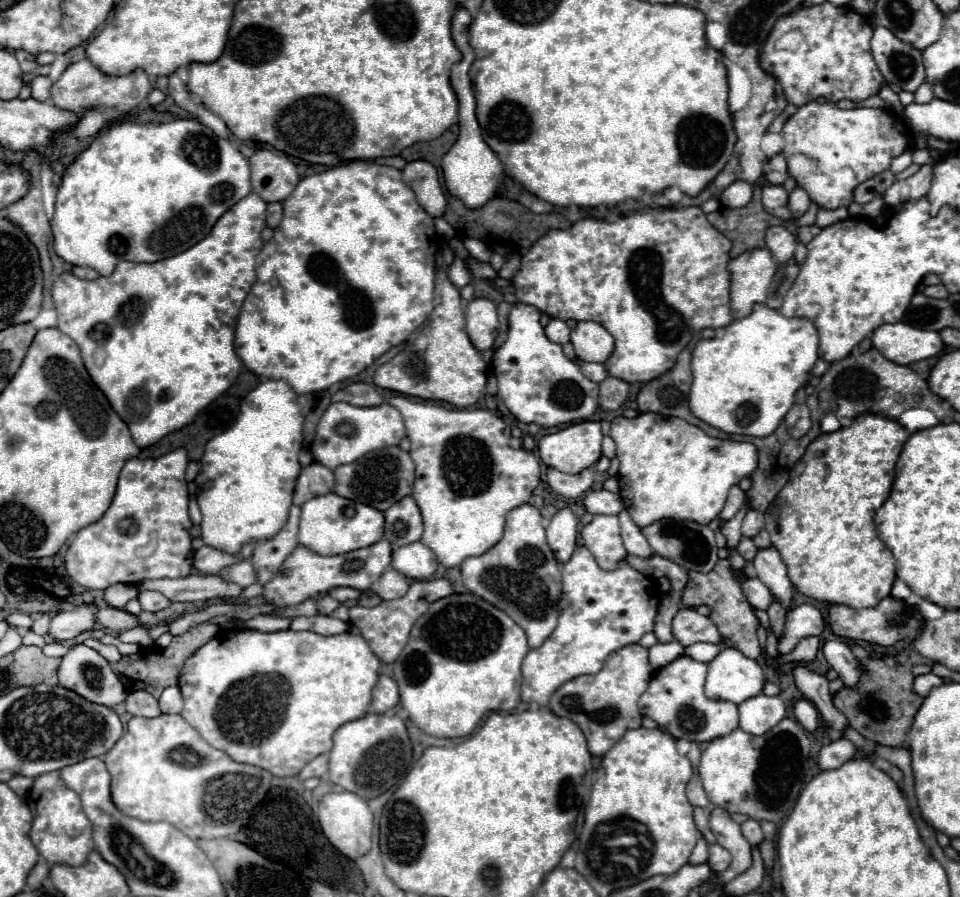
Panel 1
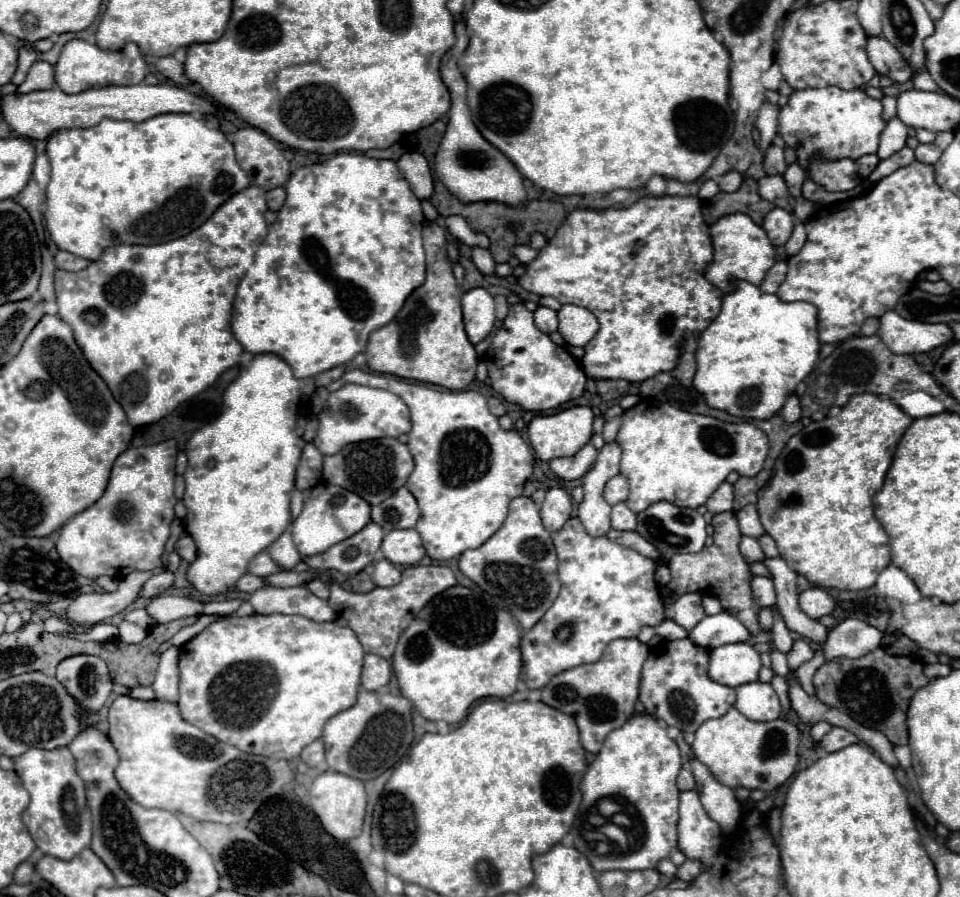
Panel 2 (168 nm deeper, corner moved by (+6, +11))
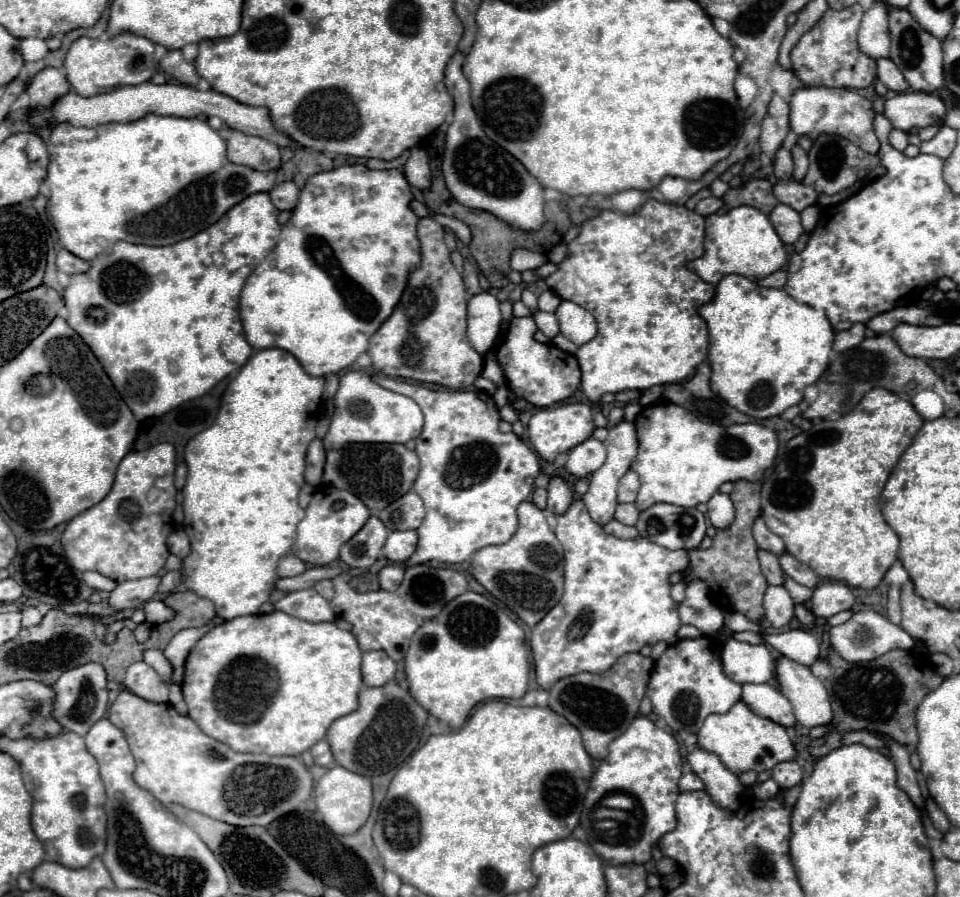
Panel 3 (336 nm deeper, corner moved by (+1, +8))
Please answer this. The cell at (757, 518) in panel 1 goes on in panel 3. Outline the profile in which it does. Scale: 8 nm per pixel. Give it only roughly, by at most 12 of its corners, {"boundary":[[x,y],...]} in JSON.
{"boundary":[[754,522],[752,532],[758,548],[776,556],[786,552],[782,538],[772,534],[762,522]]}

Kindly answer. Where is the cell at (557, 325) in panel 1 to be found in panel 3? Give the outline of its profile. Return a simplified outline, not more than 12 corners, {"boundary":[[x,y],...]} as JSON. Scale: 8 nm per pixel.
{"boundary":[[534,312],[532,318],[546,338],[558,334],[558,320],[548,312]]}

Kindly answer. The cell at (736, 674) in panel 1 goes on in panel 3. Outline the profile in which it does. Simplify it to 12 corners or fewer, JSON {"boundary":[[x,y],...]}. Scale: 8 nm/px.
{"boundary":[[730,638],[726,676],[738,684],[768,682],[774,658],[766,644]]}

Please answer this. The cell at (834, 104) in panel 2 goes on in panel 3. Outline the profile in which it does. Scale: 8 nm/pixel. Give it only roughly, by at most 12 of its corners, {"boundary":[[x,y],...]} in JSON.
{"boundary":[[804,86],[790,128],[838,134],[876,154],[872,102],[848,88]]}

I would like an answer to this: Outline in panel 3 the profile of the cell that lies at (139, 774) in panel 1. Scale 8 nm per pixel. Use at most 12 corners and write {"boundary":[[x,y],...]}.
{"boundary":[[128,690],[108,718],[164,806],[268,826],[312,794],[294,756],[240,754]]}

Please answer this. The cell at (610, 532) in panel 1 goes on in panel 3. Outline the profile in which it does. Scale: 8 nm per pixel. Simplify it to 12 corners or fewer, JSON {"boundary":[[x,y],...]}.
{"boundary":[[634,422],[604,440],[608,456],[582,496],[594,522],[612,520],[616,486],[638,452]]}

